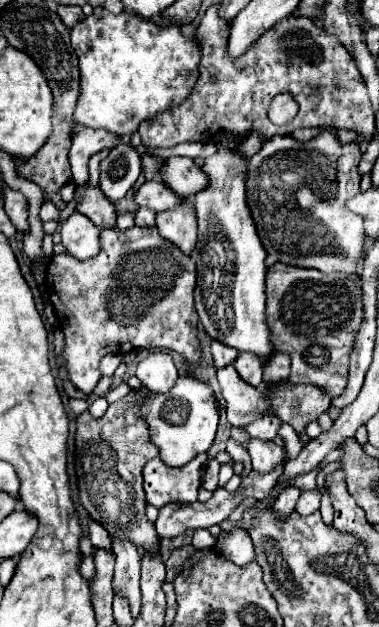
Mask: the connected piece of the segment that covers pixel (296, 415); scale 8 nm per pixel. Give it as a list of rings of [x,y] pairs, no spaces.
[[[290,380],[274,382],[260,388],[270,410],[266,416],[278,416],[290,424],[294,432],[304,434],[306,426],[330,408],[332,398],[324,388],[312,384],[292,384]]]

